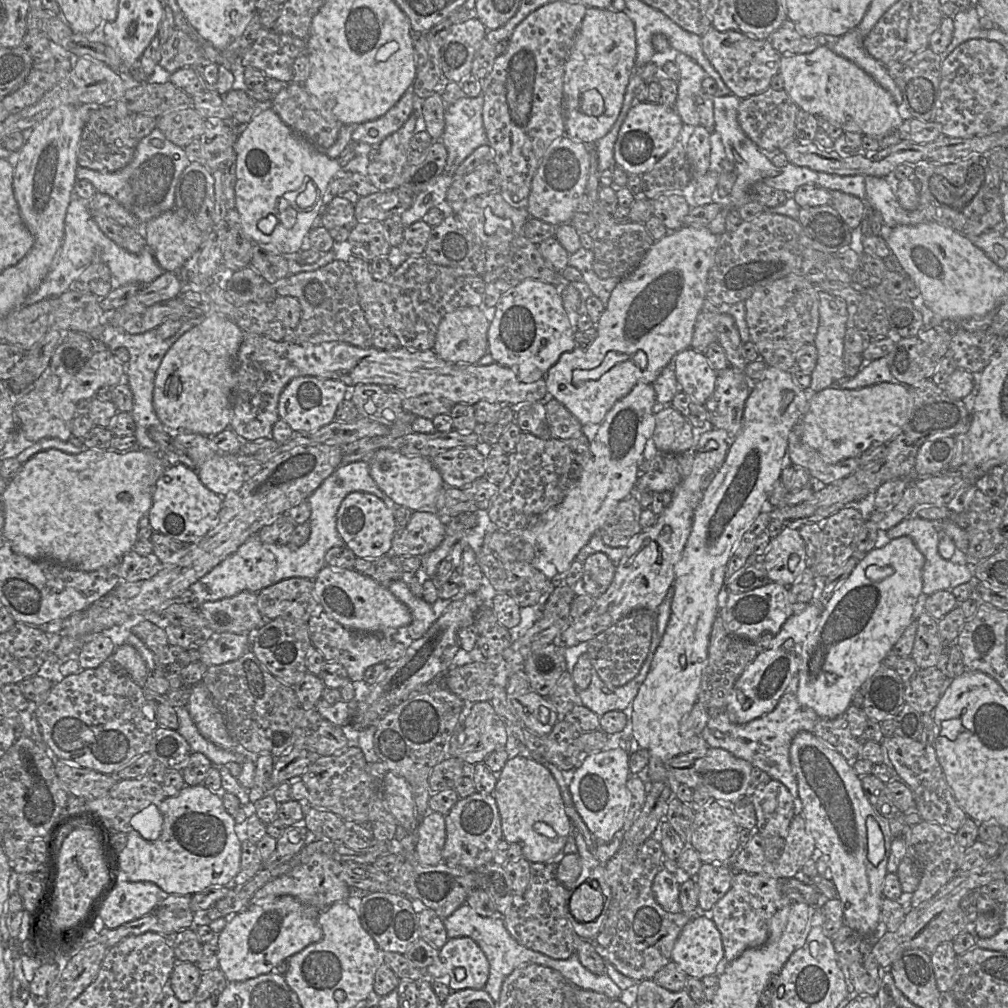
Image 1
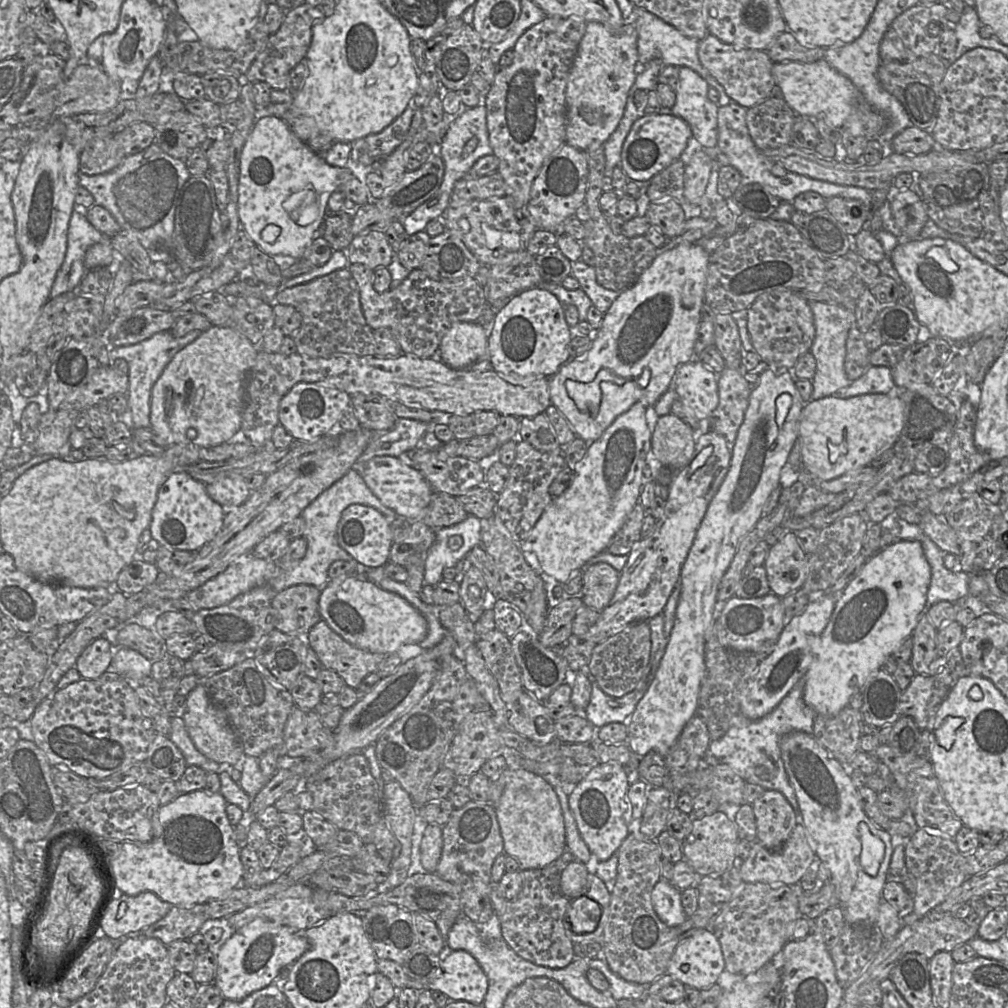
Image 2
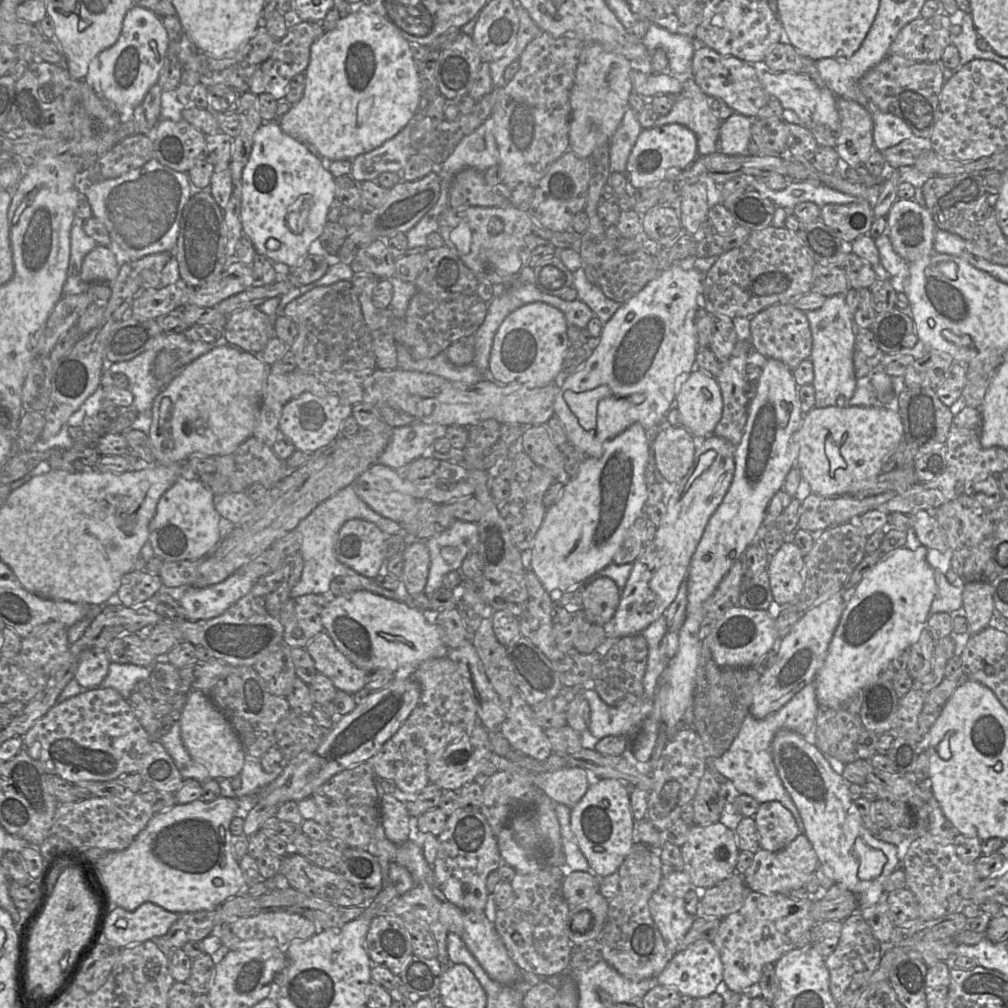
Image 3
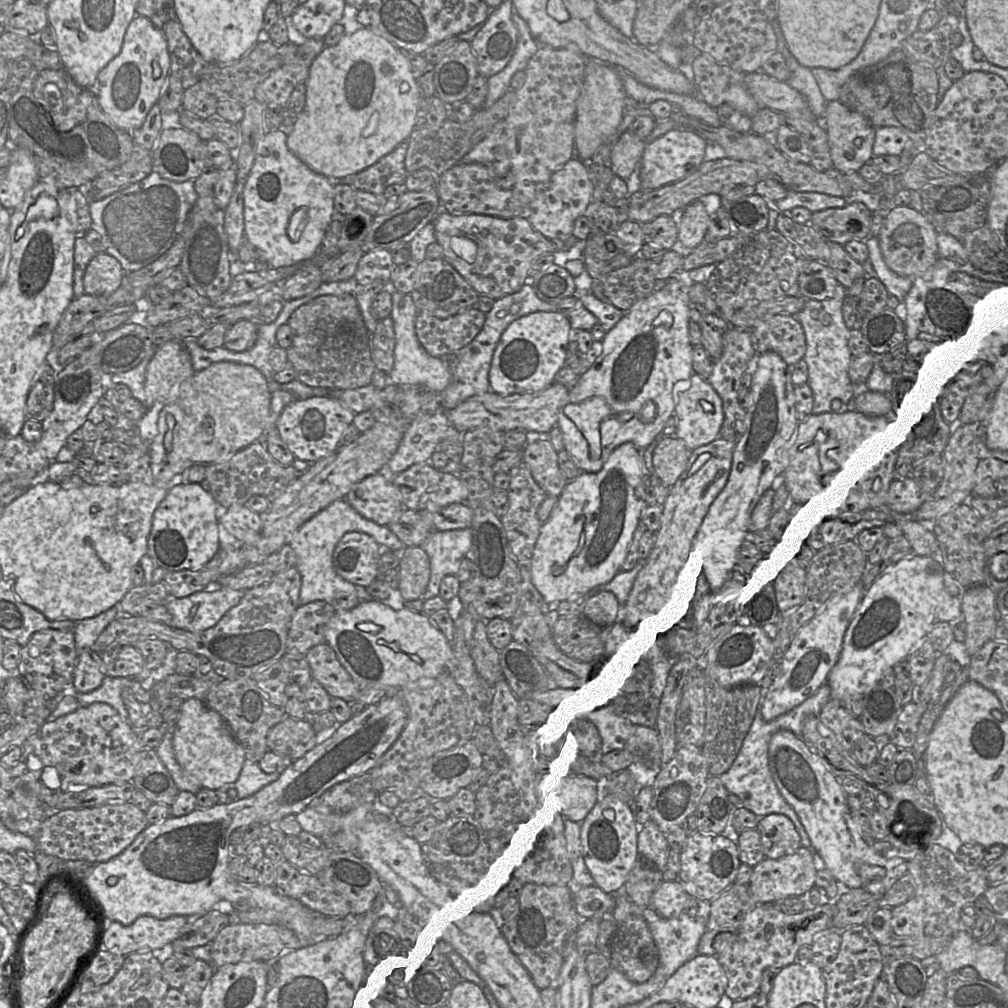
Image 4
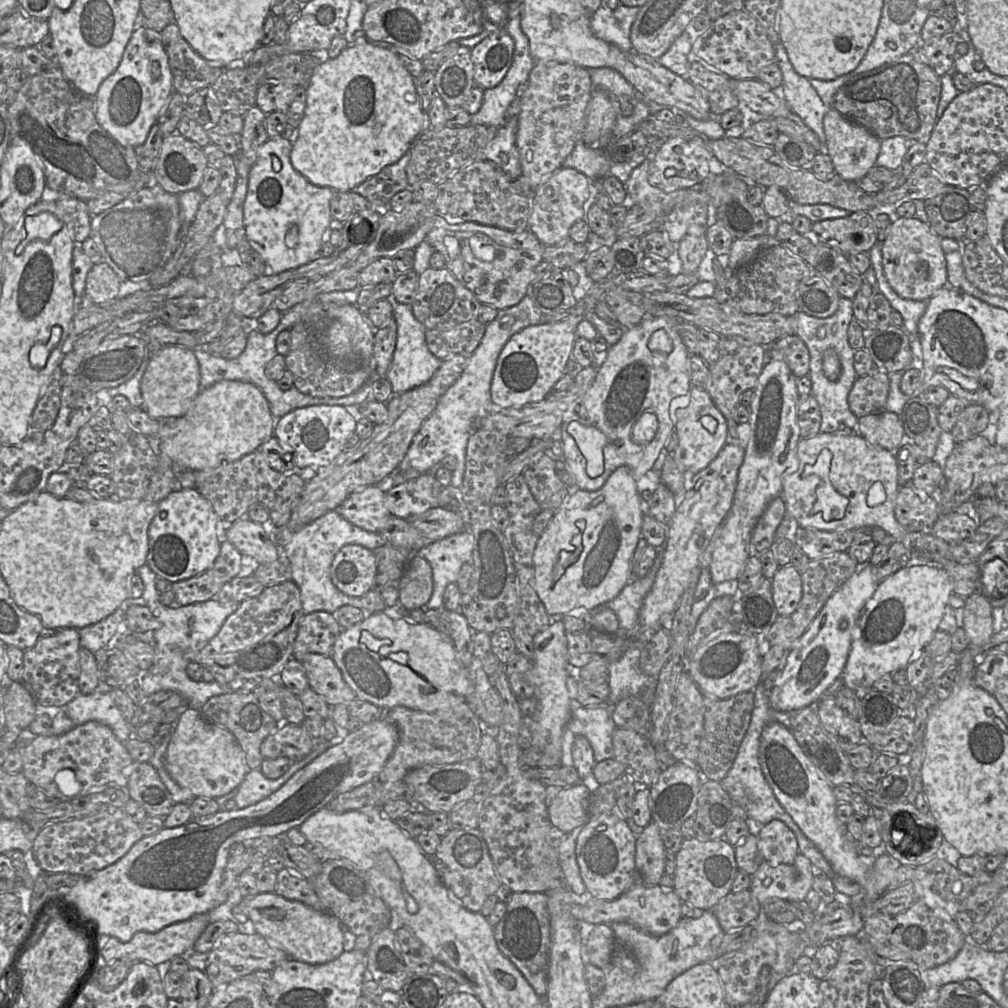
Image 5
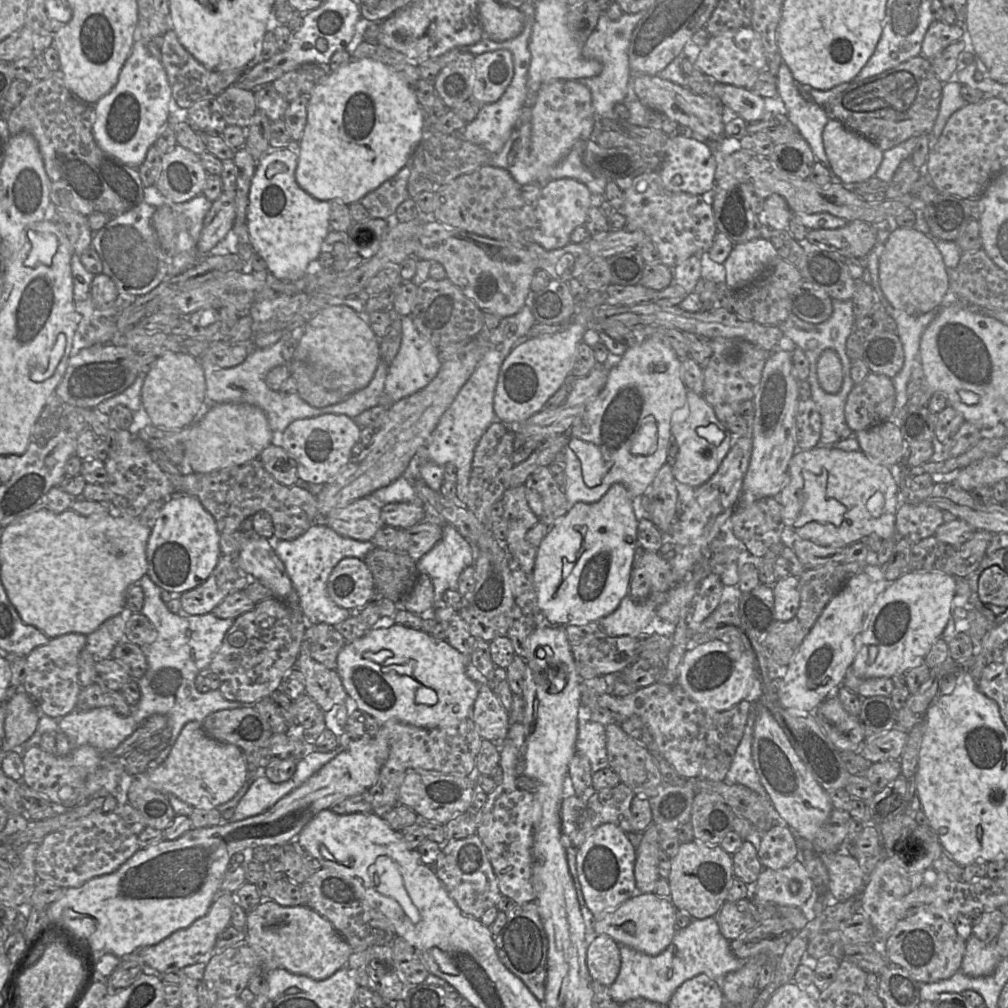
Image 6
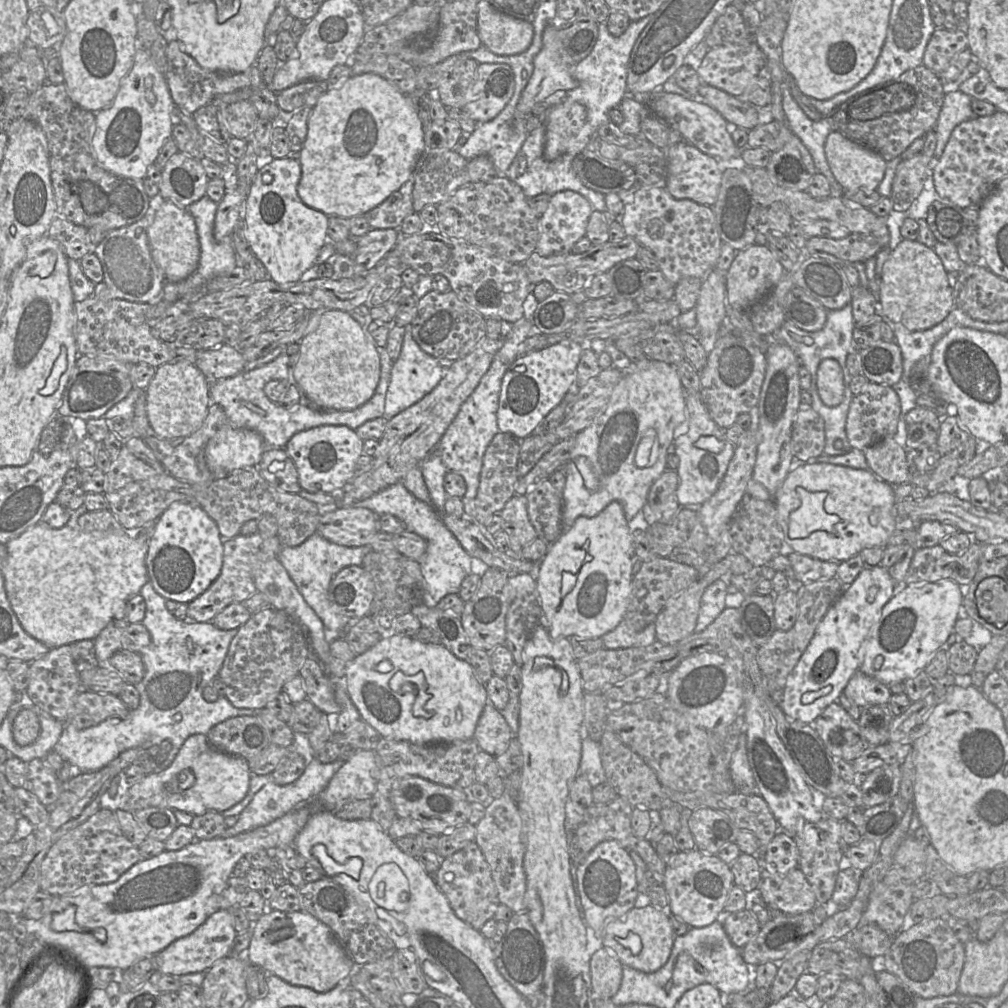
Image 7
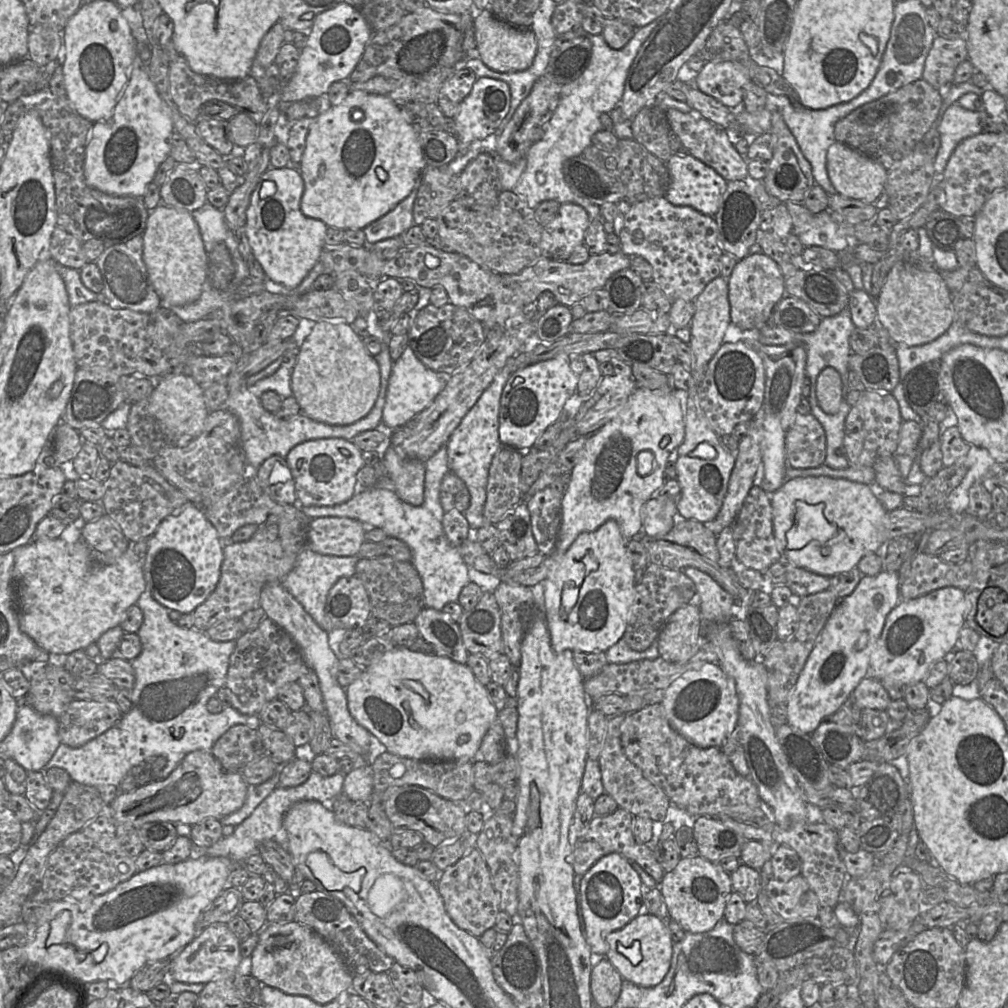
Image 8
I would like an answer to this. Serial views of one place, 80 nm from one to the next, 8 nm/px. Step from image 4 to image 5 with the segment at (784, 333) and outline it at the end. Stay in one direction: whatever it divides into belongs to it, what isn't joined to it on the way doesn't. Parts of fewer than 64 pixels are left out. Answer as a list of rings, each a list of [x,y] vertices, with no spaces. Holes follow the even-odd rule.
[[[797,335],[784,336],[767,349],[770,355],[783,357],[796,378],[809,374],[809,351]]]

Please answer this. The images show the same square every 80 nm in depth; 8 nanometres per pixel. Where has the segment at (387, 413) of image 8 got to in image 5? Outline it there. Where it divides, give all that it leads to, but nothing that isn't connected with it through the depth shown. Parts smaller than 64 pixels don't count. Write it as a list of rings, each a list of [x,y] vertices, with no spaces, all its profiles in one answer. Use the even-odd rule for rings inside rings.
[[[392,293],[388,300],[394,308],[393,318],[397,323],[397,344],[387,378],[396,394],[402,394],[424,385],[434,376],[442,365],[442,361],[429,350],[425,340],[425,328],[415,318],[410,304],[398,303]]]

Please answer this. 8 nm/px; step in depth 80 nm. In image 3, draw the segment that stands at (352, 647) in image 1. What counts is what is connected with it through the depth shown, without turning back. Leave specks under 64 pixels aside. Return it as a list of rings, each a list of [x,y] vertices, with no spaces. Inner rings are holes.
[[[325,630],[312,638],[306,650],[313,659],[317,672],[327,676],[337,691],[354,696],[369,682],[369,673],[356,667],[344,656]]]

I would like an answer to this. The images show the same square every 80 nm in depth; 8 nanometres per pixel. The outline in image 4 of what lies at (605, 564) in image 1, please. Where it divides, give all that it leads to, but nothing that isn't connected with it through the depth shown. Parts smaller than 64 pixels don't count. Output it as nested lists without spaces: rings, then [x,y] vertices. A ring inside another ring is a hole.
[[[595,589],[587,599],[584,615],[597,626],[608,628],[617,622],[620,609],[614,593],[606,589]]]

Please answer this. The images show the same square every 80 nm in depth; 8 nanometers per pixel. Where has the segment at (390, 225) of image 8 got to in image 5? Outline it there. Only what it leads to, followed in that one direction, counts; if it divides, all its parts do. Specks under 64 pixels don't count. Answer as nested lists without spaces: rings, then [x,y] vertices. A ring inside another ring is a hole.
[[[408,150],[396,163],[383,168],[355,188],[380,215],[389,208],[392,197],[408,188],[406,166],[411,153]]]

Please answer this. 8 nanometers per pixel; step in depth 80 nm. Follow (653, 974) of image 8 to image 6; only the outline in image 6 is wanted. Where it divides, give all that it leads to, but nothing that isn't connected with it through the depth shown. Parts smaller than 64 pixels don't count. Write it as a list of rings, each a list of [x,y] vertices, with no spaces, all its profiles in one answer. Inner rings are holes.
[[[636,888],[634,896],[606,914],[603,919],[595,920],[594,928],[597,934],[610,936],[619,946],[627,946],[655,956],[662,953],[674,937],[676,911],[677,909],[669,898],[661,898],[654,892],[641,893]]]

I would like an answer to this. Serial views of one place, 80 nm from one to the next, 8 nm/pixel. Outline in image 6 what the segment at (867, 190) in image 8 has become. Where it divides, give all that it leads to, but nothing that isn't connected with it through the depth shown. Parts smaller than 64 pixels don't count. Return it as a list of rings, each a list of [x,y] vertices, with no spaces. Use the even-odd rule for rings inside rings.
[[[829,118],[824,127],[823,143],[833,175],[845,186],[850,187],[876,176],[883,159],[883,151],[875,143],[848,129],[835,118]]]

